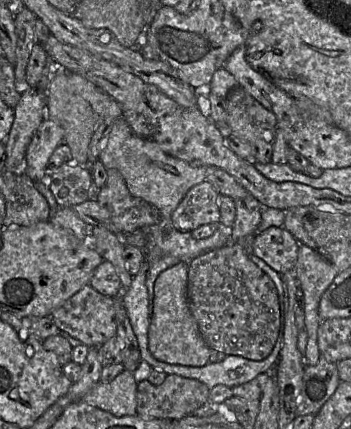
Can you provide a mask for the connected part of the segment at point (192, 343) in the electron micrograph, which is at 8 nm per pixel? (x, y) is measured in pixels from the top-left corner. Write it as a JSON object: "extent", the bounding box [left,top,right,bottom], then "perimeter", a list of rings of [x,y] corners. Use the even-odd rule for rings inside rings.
{"extent":[148,262,212,367],"perimeter":[[[179,262],[156,278],[153,287],[153,311],[148,329],[148,349],[162,362],[200,367],[209,363],[212,349],[202,338],[187,300],[187,264]]]}

